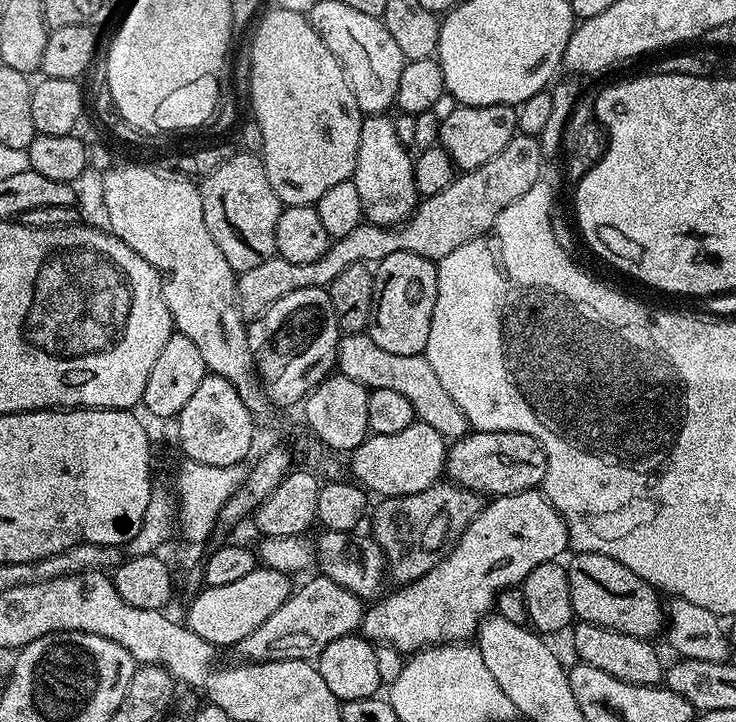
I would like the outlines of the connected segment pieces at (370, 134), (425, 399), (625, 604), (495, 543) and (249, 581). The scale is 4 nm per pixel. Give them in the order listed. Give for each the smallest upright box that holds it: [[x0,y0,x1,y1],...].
[[352,114,418,228],[336,331,470,442],[567,552,666,640],[359,491,569,654],[186,566,294,646]]

